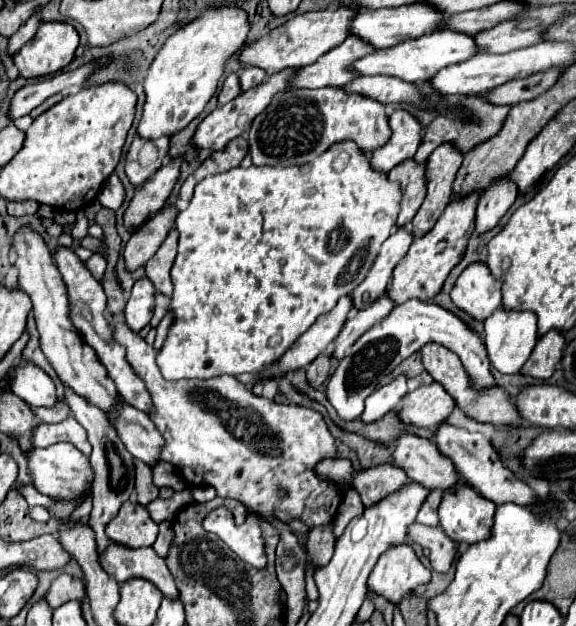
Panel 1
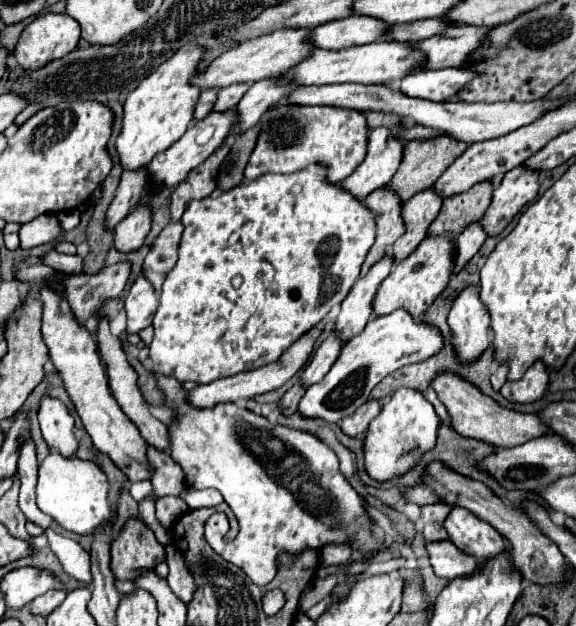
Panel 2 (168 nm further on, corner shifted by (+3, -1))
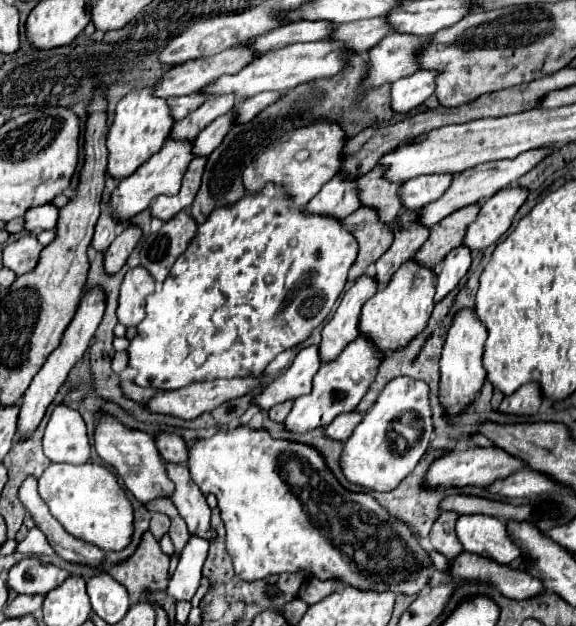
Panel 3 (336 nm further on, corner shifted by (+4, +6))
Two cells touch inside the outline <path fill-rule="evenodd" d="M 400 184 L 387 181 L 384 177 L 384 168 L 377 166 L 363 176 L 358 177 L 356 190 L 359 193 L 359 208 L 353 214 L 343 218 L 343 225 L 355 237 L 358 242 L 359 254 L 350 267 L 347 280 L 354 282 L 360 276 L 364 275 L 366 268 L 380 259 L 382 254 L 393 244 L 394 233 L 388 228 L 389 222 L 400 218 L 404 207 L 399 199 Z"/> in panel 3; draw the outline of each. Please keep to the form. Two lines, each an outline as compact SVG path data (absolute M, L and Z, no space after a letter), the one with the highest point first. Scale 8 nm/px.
M377 166L363 176L358 177L356 190L359 193L361 206L375 209L379 221L393 222L400 218L404 207L399 199L400 184L387 181L384 168Z
M359 205L358 210L343 218L343 225L358 242L359 254L350 267L347 280L354 282L364 275L366 268L380 259L393 244L394 233L386 222L379 221L375 209Z

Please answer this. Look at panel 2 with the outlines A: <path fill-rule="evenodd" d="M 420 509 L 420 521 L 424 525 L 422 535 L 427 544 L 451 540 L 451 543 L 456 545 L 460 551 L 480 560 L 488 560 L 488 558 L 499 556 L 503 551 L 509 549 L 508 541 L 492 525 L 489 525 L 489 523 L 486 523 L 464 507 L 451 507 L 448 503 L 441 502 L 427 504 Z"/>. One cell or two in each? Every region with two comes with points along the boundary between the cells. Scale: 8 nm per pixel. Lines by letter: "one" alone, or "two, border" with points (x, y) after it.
A: two, border (453, 507), (443, 524), (448, 539)

